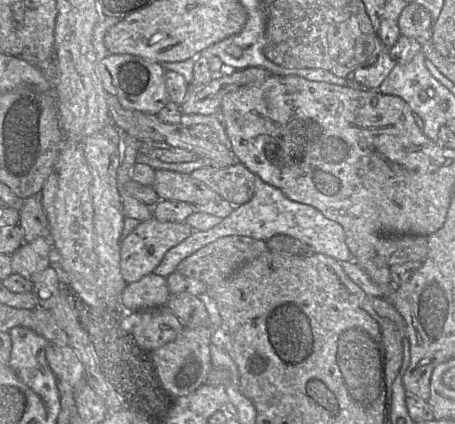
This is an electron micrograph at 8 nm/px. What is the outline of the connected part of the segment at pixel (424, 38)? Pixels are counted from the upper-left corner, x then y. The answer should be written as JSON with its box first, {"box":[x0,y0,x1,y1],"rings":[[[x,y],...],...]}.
{"box":[397,3,431,44],"rings":[[[407,3],[397,19],[400,35],[420,44],[431,41],[431,18],[427,11],[415,3]]]}

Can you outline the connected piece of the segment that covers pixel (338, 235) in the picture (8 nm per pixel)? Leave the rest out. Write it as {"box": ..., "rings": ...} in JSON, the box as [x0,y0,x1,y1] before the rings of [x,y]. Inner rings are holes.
{"box":[153,177,352,278],"rings":[[[252,177],[251,198],[232,207],[231,214],[208,231],[193,231],[180,244],[169,250],[153,274],[163,278],[174,273],[179,264],[201,248],[225,237],[244,236],[255,240],[268,241],[275,235],[287,235],[308,245],[314,253],[321,253],[339,262],[352,261],[352,254],[345,243],[343,228],[326,218],[319,210],[287,198],[281,190],[266,184],[258,177]]]}

